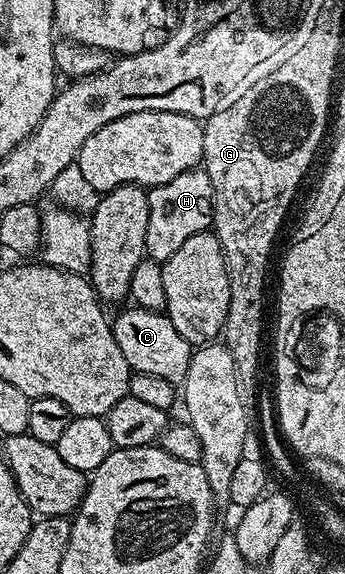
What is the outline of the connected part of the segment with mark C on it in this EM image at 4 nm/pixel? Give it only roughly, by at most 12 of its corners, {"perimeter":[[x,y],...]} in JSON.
{"perimeter":[[128,308],[111,324],[133,373],[184,382],[193,358],[164,312]]}

